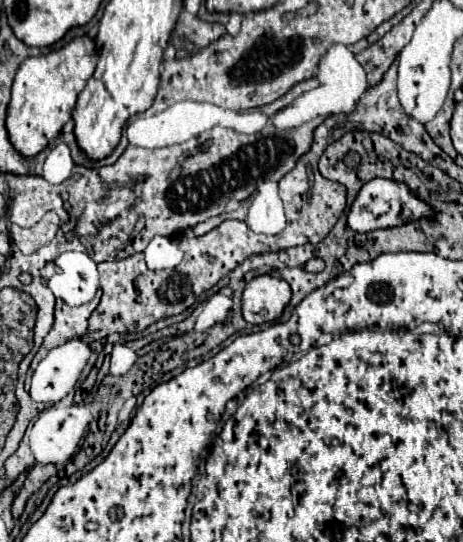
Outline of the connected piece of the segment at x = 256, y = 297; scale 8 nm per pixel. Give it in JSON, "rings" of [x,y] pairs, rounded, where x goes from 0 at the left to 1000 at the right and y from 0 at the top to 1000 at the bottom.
{"rings":[[[551,509],[525,535],[525,587],[538,598],[572,598],[607,583],[629,554],[629,531],[611,513]]]}

